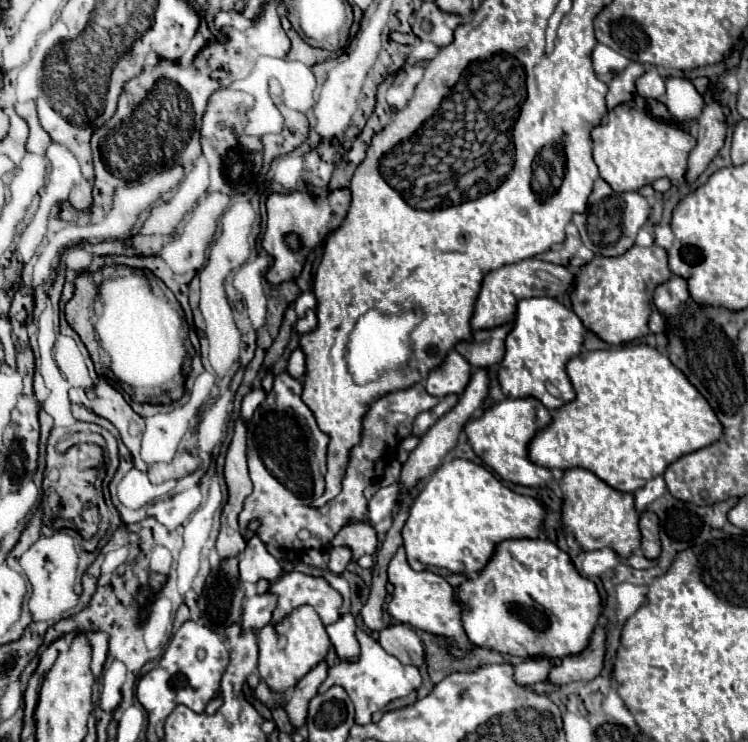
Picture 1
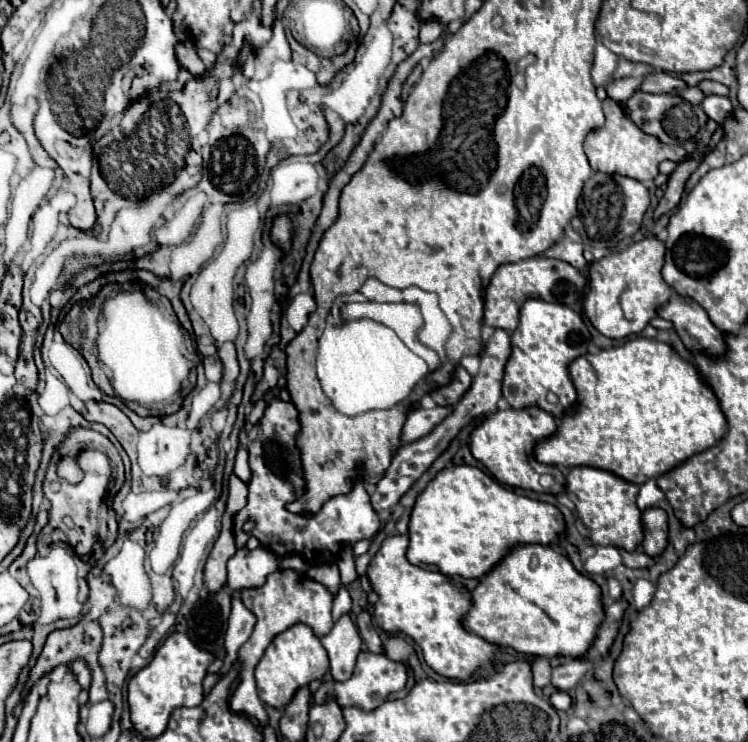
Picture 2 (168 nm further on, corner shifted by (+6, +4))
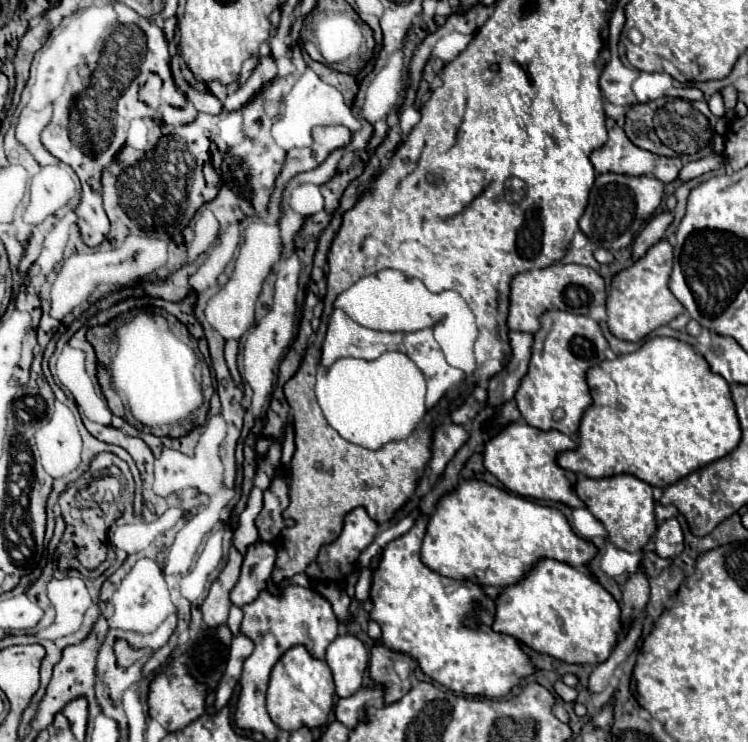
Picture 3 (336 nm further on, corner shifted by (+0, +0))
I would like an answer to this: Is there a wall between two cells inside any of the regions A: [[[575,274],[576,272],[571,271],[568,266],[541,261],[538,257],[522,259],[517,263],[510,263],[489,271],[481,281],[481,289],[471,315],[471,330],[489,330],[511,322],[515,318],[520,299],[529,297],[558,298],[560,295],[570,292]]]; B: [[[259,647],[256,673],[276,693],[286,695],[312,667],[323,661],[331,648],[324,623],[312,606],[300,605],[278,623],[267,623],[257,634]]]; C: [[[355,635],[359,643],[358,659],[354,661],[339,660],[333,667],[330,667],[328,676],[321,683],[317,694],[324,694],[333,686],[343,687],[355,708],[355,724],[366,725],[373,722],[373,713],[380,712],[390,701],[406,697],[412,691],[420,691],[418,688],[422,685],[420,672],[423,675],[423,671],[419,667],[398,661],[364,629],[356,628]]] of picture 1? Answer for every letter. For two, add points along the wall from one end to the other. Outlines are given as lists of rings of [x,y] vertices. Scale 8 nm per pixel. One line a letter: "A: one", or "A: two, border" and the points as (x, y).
A: one
B: one
C: one

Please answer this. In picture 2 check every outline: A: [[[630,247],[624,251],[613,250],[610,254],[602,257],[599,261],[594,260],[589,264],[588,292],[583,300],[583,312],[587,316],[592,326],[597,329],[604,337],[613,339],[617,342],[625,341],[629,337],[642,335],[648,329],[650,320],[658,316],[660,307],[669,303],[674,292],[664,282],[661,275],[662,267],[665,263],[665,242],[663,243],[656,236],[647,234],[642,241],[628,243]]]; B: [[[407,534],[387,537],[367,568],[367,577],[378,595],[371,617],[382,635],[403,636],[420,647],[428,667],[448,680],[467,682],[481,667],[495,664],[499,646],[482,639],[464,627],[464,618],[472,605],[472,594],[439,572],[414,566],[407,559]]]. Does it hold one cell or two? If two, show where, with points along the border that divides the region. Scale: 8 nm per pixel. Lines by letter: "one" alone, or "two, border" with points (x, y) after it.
A: one
B: one

